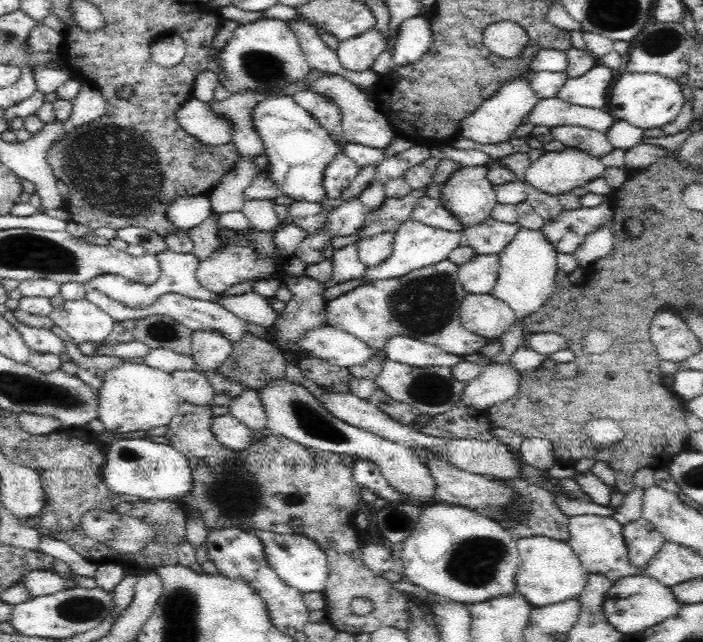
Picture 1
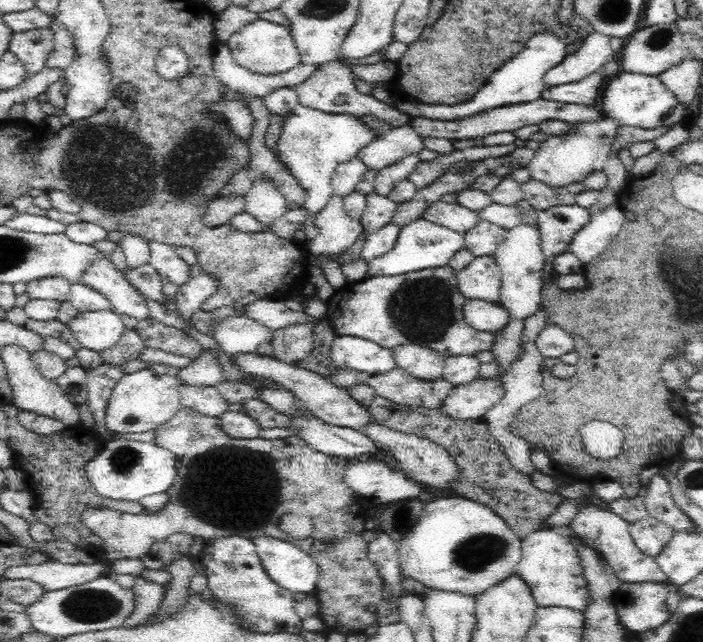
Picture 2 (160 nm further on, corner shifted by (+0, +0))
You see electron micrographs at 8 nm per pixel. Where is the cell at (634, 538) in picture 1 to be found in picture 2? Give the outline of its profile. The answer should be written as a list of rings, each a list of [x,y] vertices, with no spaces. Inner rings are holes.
[[[648,516],[632,523],[630,533],[642,553],[656,558],[674,538],[676,531],[652,516]]]

